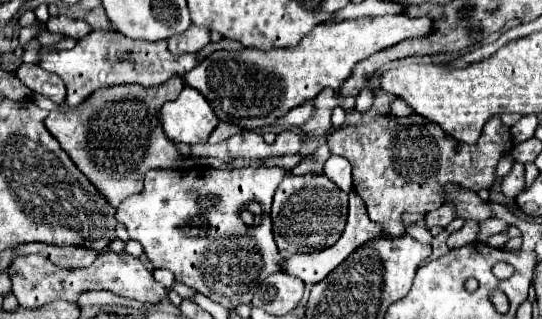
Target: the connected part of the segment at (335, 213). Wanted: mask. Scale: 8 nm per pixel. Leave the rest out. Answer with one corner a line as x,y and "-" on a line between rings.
287,175
273,197
273,235
283,257
321,251
337,243
347,223
347,193
325,175

